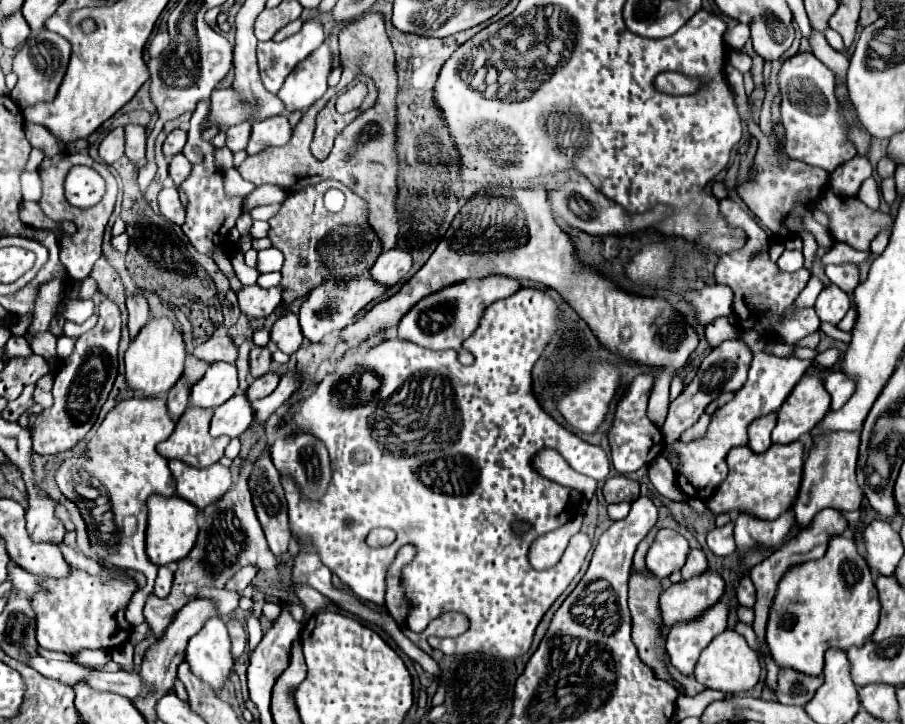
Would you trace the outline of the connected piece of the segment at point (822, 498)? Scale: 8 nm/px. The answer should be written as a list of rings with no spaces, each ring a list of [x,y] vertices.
[[[828,432],[816,440],[812,446],[806,462],[804,462],[804,476],[794,500],[796,520],[802,526],[810,526],[812,518],[822,508],[836,508],[836,510],[858,510],[862,502],[862,488],[856,482],[856,460],[858,460],[858,432]]]

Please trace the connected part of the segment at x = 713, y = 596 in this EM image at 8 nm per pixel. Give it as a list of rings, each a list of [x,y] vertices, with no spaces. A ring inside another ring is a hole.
[[[706,570],[704,574],[672,584],[660,596],[660,610],[666,628],[678,622],[692,622],[694,616],[704,614],[724,594],[724,580],[720,574]]]

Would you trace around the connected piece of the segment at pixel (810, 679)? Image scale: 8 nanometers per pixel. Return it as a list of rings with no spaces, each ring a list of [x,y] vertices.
[[[782,668],[778,674],[778,690],[776,698],[780,704],[794,704],[794,706],[806,706],[810,698],[816,694],[816,690],[822,684],[822,676],[804,676],[800,672]]]

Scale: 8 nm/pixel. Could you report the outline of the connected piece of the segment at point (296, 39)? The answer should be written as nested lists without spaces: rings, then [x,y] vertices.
[[[316,16],[310,18],[298,34],[282,42],[258,42],[258,66],[266,90],[276,94],[284,84],[286,76],[294,70],[294,66],[302,62],[308,54],[312,54],[322,42],[324,30]]]

